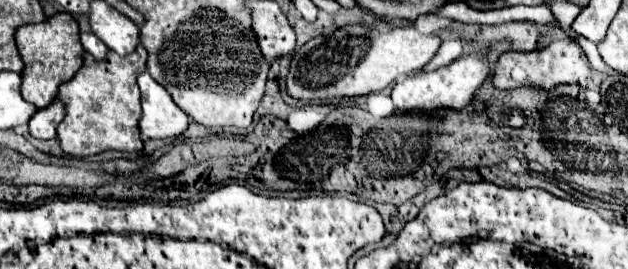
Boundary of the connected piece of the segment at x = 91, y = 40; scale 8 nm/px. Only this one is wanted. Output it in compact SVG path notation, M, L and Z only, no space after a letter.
M82 33L80 39L82 39L84 49L86 49L88 53L92 53L96 59L102 59L102 57L106 55L108 47L106 47L106 45L104 45L104 43L94 35L94 33Z

